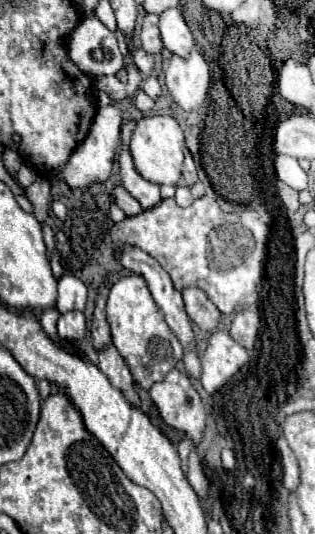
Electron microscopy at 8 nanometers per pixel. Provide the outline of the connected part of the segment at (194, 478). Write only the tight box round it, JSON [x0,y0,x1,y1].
[187,464,209,500]

